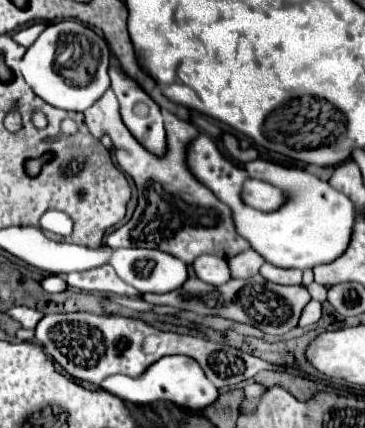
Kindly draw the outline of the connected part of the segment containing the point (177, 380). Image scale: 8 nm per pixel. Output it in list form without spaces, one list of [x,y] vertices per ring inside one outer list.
[[[165,356],[159,362],[155,362],[147,372],[143,372],[139,378],[129,378],[125,374],[107,376],[107,380],[103,380],[103,384],[99,384],[99,388],[103,388],[127,402],[133,402],[133,404],[151,404],[151,402],[167,400],[167,402],[173,402],[187,410],[201,410],[201,408],[213,404],[219,396],[213,382],[201,370],[199,362],[189,356]]]

